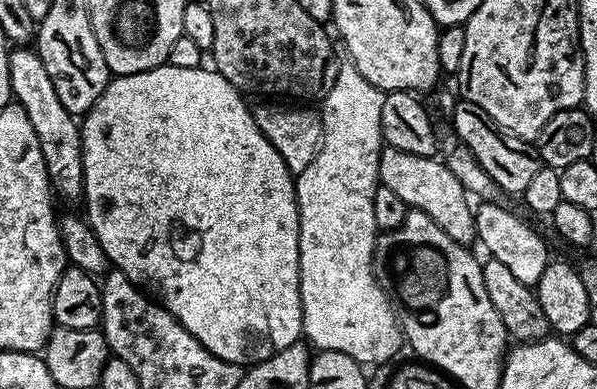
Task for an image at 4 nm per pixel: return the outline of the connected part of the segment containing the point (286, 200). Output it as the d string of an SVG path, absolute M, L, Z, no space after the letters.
M164 64L145 72L112 77L97 104L81 118L85 164L82 201L87 202L87 222L97 232L97 240L101 240L101 248L105 248L107 261L114 269L125 272L148 295L157 296L161 305L213 356L250 368L300 341L303 301L299 295L299 205L295 199L295 178L280 152L262 134L246 101L240 90L229 84L218 70L203 66L177 68Z

